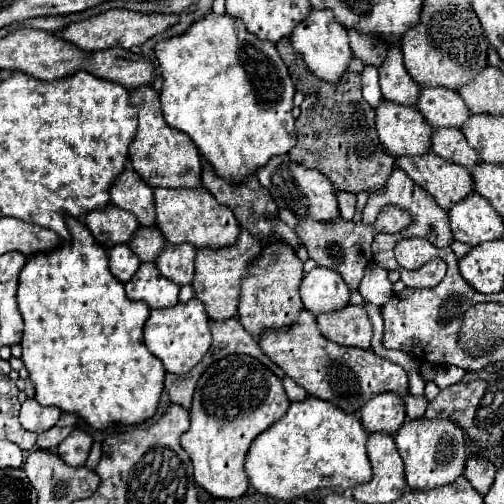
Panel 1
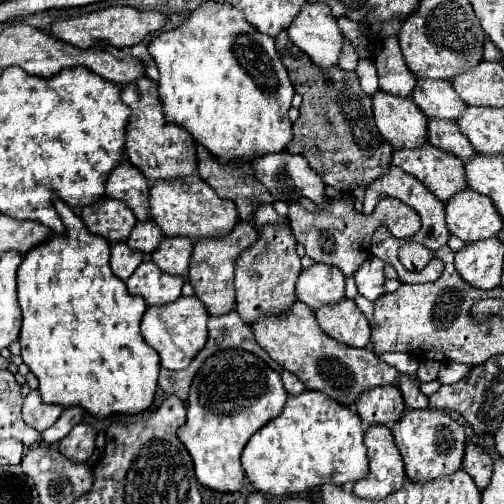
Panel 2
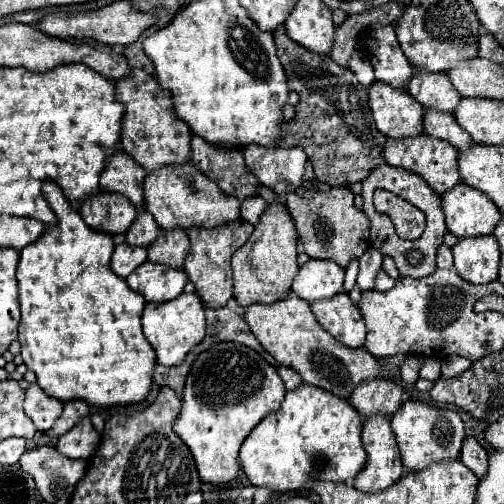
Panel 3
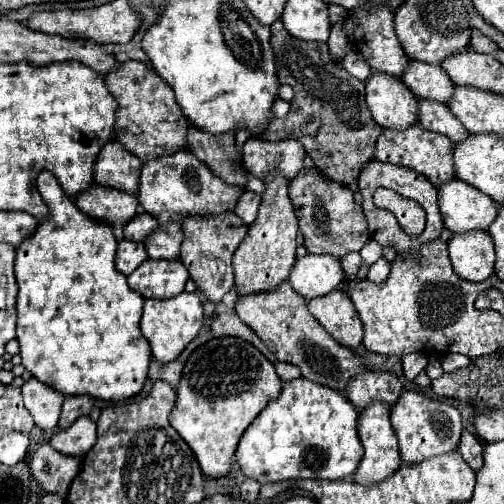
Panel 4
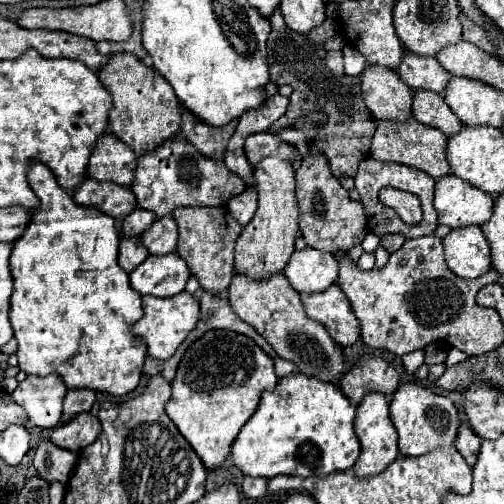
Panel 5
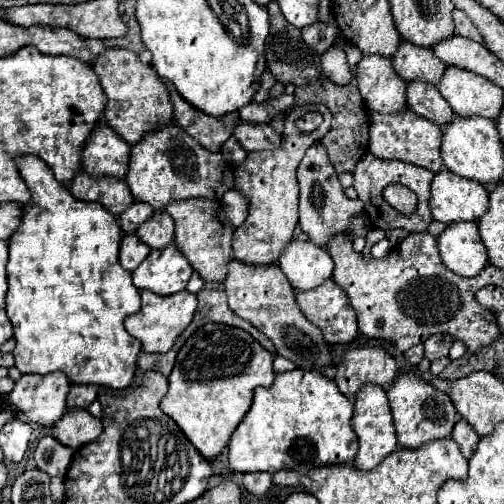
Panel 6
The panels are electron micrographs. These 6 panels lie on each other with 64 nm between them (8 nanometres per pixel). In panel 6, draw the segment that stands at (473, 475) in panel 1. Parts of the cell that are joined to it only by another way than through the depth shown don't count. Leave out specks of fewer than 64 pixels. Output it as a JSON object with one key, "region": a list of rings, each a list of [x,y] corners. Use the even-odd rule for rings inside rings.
{"region":[[[458,420],[458,422],[454,424],[454,430],[452,430],[452,440],[458,442],[462,454],[468,458],[468,456],[472,456],[472,452],[476,450],[476,444],[478,444],[480,436],[478,436],[478,432],[476,432],[468,422]]]}

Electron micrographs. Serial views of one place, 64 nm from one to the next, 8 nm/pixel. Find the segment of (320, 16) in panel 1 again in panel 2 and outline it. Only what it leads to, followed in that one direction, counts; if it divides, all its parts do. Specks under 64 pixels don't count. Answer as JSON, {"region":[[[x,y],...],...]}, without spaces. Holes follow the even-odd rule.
{"region":[[[322,2],[302,4],[298,16],[288,26],[288,38],[320,68],[338,64],[342,32],[330,8]]]}

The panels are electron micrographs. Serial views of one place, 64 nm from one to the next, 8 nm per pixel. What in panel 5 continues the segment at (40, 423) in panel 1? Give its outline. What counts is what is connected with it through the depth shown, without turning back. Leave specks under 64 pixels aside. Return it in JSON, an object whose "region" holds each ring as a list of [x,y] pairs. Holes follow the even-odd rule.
{"region":[[[48,374],[44,378],[40,376],[26,376],[26,380],[22,380],[18,384],[18,388],[12,392],[12,398],[18,406],[22,406],[28,414],[30,424],[38,426],[38,428],[56,428],[62,420],[62,402],[66,396],[66,384],[58,374]]]}

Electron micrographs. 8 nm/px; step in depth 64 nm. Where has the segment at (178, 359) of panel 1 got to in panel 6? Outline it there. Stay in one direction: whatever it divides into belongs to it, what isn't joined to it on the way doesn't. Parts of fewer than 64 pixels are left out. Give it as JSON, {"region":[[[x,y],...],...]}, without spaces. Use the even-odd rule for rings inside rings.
{"region":[[[148,290],[140,292],[142,296],[142,308],[136,314],[130,314],[124,320],[124,328],[142,342],[142,348],[146,352],[168,352],[172,348],[172,344],[176,342],[176,338],[180,336],[180,332],[192,322],[194,310],[196,310],[196,294],[182,290],[178,294],[172,296],[156,296]]]}

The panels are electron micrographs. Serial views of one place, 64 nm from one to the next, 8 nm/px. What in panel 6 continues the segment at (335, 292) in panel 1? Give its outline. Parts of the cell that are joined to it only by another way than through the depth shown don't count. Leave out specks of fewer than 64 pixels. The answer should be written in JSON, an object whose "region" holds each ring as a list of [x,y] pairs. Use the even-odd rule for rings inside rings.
{"region":[[[292,240],[278,258],[278,266],[294,290],[310,290],[332,276],[332,258],[324,248],[306,240]]]}

